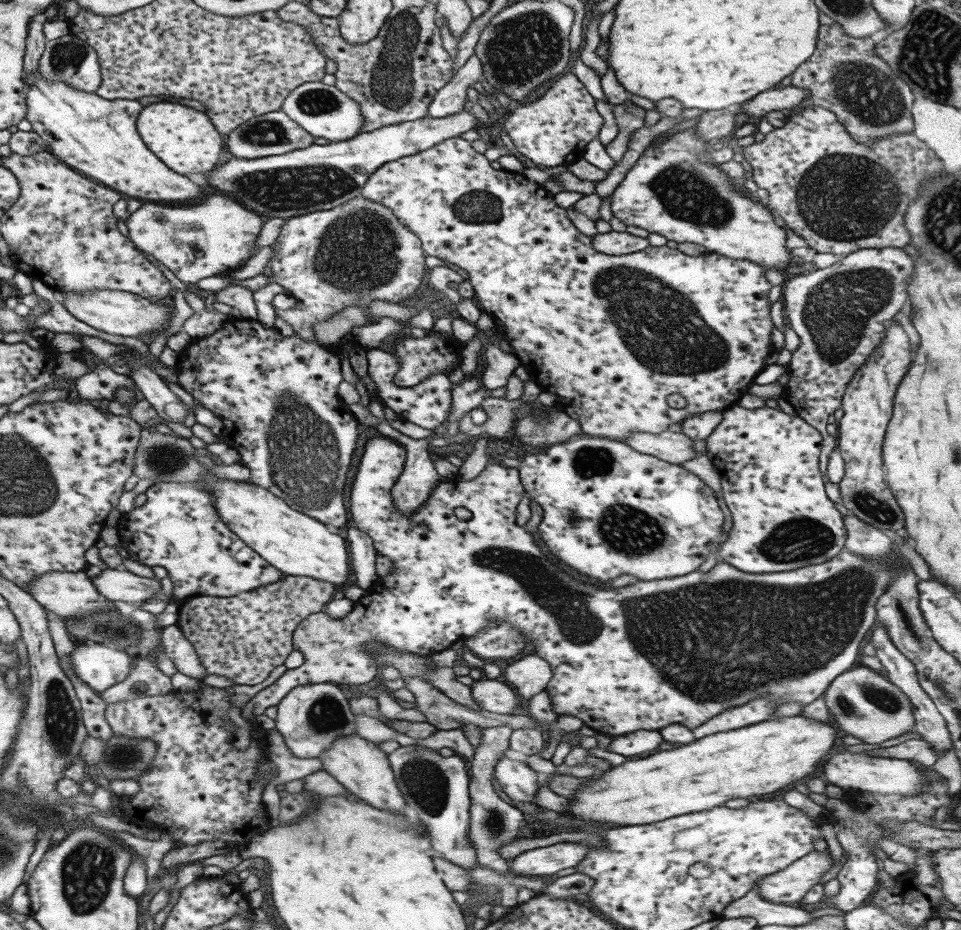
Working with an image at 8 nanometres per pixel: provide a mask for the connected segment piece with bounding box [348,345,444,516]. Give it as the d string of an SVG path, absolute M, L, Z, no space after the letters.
M358 345L353 346L353 348L349 351L348 357L354 372L356 375L360 376L362 382L366 384L366 391L368 392L368 397L370 397L370 405L368 406L369 412L374 415L379 422L375 430L379 435L390 438L390 440L400 443L404 448L407 449L407 456L403 472L400 474L400 477L398 477L396 485L392 487L392 498L394 498L394 502L396 502L394 503L396 510L398 510L400 514L404 514L404 516L410 516L412 512L416 512L416 508L420 508L420 506L424 504L424 500L428 500L428 498L430 498L432 490L434 490L434 488L436 488L440 482L444 482L444 477L440 476L440 474L436 472L436 468L434 467L433 460L430 456L431 447L429 437L415 440L403 435L396 429L393 429L386 419L384 411L385 405L379 398L379 394L376 390L376 383L368 375L367 350Z

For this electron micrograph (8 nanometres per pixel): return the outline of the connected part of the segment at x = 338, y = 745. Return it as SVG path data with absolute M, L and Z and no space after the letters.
M355 734L336 738L334 744L318 756L322 762L322 770L330 773L347 790L359 800L386 812L406 814L406 801L397 786L397 782L388 760L388 756L380 749L378 743Z

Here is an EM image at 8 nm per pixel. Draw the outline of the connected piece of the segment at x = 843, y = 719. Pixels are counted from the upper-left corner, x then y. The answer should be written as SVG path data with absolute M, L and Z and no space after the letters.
M858 666L840 674L828 685L823 696L838 730L860 738L862 744L882 744L914 730L915 718L910 697L884 674L866 666Z

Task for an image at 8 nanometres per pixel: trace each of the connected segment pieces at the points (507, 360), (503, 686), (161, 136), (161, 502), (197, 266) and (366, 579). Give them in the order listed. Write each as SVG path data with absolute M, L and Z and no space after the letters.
M489 344L485 349L486 370L482 373L482 384L486 389L506 387L508 378L521 365L520 359L514 354L503 352L495 344Z
M481 678L475 680L471 687L472 698L482 710L493 712L496 714L513 714L515 709L520 708L520 701L515 691L506 683L497 681L496 679Z
M160 101L142 107L138 113L136 128L144 144L174 172L208 172L218 164L220 150L224 147L224 134L213 126L204 112L190 106L170 101Z
M158 483L147 487L146 503L141 507L134 507L124 515L117 525L118 537L126 550L128 557L144 566L162 566L168 571L172 579L174 591L178 594L179 603L184 598L202 596L230 597L241 592L248 592L266 584L274 584L284 578L280 569L264 560L250 546L233 534L225 525L214 506L212 494L208 494L202 484Z
M212 194L200 204L164 204L143 202L135 212L130 213L125 224L128 227L128 236L137 249L152 254L158 262L162 262L182 282L195 283L208 276L218 276L234 271L248 259L252 259L258 252L255 240L261 232L265 219L248 210L244 204L234 202L222 194Z
M348 528L347 533L355 585L367 590L378 580L375 567L378 552L373 541L357 528Z

